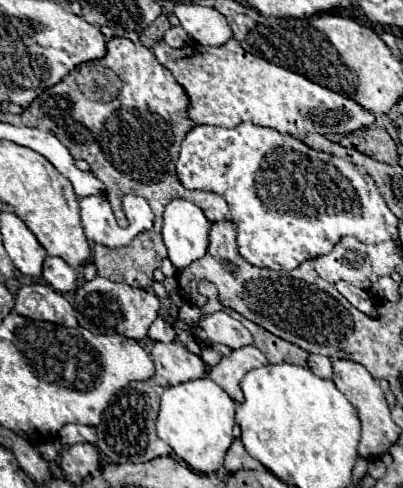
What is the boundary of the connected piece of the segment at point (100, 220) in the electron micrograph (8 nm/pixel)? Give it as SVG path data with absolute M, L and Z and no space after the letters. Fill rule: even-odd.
M107 196L79 198L79 208L87 240L109 248L121 248L131 242L129 232L117 224Z

